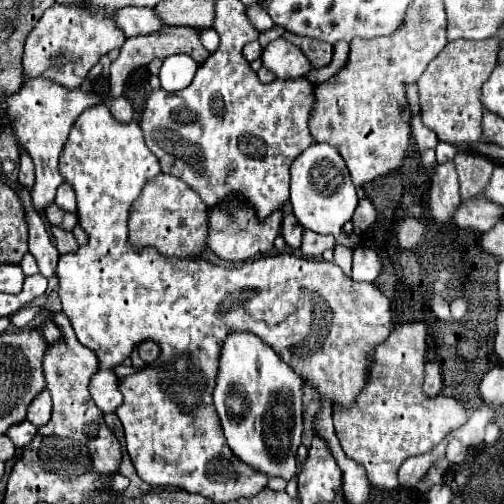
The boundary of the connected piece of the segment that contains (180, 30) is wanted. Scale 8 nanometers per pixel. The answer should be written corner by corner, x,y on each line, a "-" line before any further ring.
166,26
162,32
126,38
126,42
120,48
120,56
110,64
110,94
112,94
112,98
118,98
122,94
124,82
132,74
132,70
150,64
154,58
164,60
164,58
168,58
172,54
180,54
180,52
192,56
198,64
202,64
208,58
208,50
202,48
200,38
198,38
198,30
194,30
192,26

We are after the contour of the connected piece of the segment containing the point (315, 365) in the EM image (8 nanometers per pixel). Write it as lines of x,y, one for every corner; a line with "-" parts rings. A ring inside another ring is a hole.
96,104
96,106
90,106
90,110
84,110
82,112
82,118
78,118
78,122
74,124
72,132
70,132
70,138
60,154
60,164
58,164
58,170
60,170
60,176
64,178
64,182
68,182
74,192
76,192
76,200
78,200
78,222
80,226
86,230
88,234
88,244
86,246
80,246
76,254
66,254
66,256
60,256
60,262
58,262
58,280
60,280
60,300
62,300
62,312
68,316
74,332
76,332
76,338
80,340
80,344
84,344
86,348
94,350
100,358
100,370
98,374
92,376
92,382
90,382
90,394
96,402
96,406
102,410
102,412
108,412
108,410
116,410
118,408
118,418
124,426
124,436
126,436
126,450
134,462
134,468
138,472
138,476
148,482
150,486
174,486
174,488
182,488
186,492
196,492
196,494
202,494
214,502
230,502
230,500
238,500
240,496
254,496
260,492
260,472
254,470
252,466
248,466
246,462
242,462
232,450
230,446
226,444
226,438
224,438
224,432
222,432
222,424
220,424
220,418
216,414
216,410
212,408
212,392
214,392
214,386
216,386
216,374
218,374
218,360
220,360
220,348
224,344
224,338
230,334
230,332
250,332
250,334
256,334
258,338
262,338
262,342
266,342
266,346
270,346
310,388
314,388
324,402
330,402
332,408
350,408
354,404
354,398
362,392
362,388
366,386
368,378
370,378
370,368
372,368
372,360
374,358
374,350
378,344
382,344
388,334
390,334
390,300
374,286
374,284
368,284
368,282
354,282
350,280
348,276
344,276
344,272
332,264
332,262
320,262
320,260
306,260
306,258
300,258
300,256
294,256
294,254
278,254
278,256
266,256
266,258
260,258
260,260
254,260
254,262
244,262
240,268
220,268
220,266
214,266
210,262
204,262
204,260
174,260
174,258
162,258
156,250
134,250
130,244
128,244
128,216
130,216
130,208
132,208
132,202
138,200
142,188
146,182
154,180
162,170
160,170
160,162
158,158
148,150
148,146
144,144
144,134
142,134
142,128
140,128
140,122
134,118
132,122
118,122
112,112
108,110
108,106
104,104
-
140,340
152,340
160,346
160,356
152,362
152,364
146,364
140,372
132,374
132,376
126,376
118,382
118,378
114,376
112,372
112,366
116,364
122,364
124,360
132,352
134,346
140,344

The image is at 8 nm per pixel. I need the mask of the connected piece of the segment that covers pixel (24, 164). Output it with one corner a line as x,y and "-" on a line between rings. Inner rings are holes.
24,150
20,152
20,166
18,166
18,170
20,170
18,182
24,184
30,190
30,186
34,184
34,164
32,164
32,158
28,156
28,152
24,152

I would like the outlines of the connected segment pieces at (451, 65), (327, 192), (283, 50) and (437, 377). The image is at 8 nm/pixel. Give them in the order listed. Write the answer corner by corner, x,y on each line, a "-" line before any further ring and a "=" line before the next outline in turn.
454,40
448,42
442,52
426,66
418,78
420,88
420,114
422,122
430,126
440,142
452,146
474,146
482,138
482,102
480,90
496,66
500,40
=
314,142
290,166
290,204
298,222
312,232
342,238
342,226
352,218
358,198
344,158
334,146
=
284,38
272,40
264,48
262,64
266,70
274,72
276,78
282,78
282,80
304,78
314,70
312,64
308,62
308,58
300,52
300,48
286,42
=
438,362
426,364
426,378
424,378
424,394
426,396
438,396
442,390
442,374

